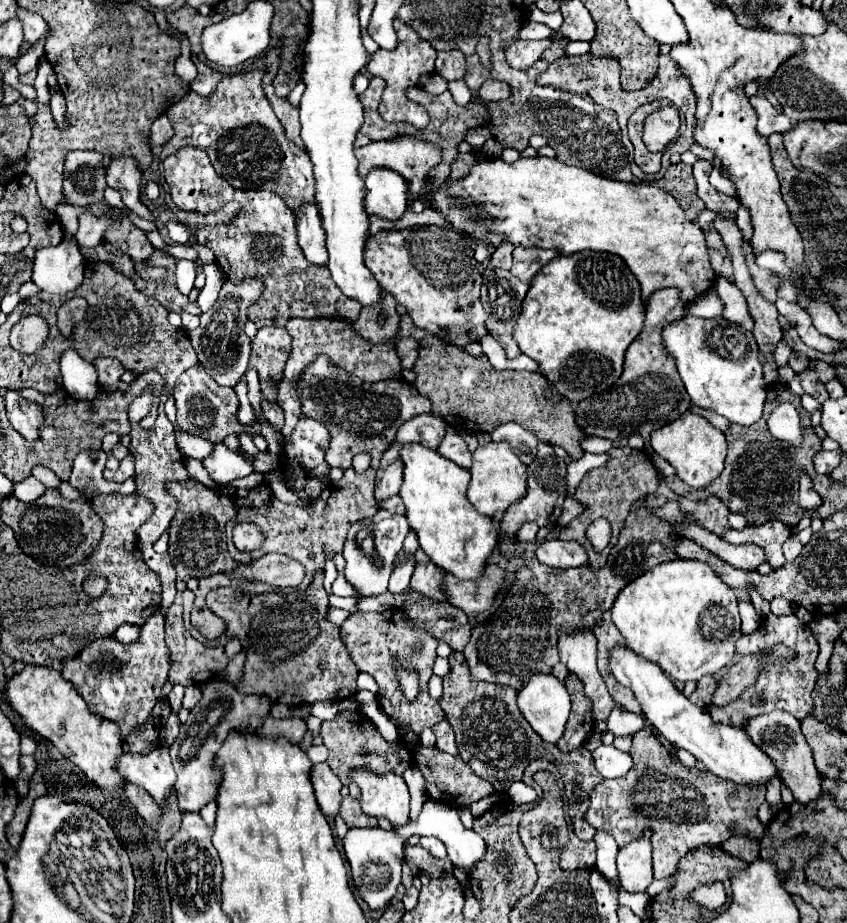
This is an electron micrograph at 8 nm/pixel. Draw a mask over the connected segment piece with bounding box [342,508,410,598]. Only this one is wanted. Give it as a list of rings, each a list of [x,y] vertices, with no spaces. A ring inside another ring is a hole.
[[[380,508],[374,516],[370,518],[364,518],[362,522],[356,522],[350,526],[348,530],[348,538],[346,538],[346,544],[344,544],[344,560],[346,560],[346,568],[344,568],[344,576],[346,576],[346,582],[354,586],[358,598],[368,598],[368,596],[378,596],[378,594],[384,594],[388,590],[388,578],[394,570],[394,560],[398,556],[398,552],[402,550],[402,542],[408,534],[410,526],[408,526],[408,520],[406,516],[400,516],[400,514],[392,514],[384,508]],[[360,530],[370,530],[372,538],[374,538],[374,556],[368,558],[362,554],[358,542],[356,542],[356,534]]]

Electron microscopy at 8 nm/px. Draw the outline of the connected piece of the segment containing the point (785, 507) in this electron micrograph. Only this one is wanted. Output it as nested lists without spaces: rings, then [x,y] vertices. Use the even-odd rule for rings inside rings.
[[[770,384],[766,406],[764,406],[764,418],[748,428],[740,428],[740,426],[732,424],[730,430],[726,432],[726,440],[728,440],[726,466],[716,480],[712,480],[706,488],[696,490],[692,486],[684,484],[678,476],[670,476],[670,478],[666,478],[668,488],[672,488],[676,494],[690,498],[690,500],[698,500],[708,494],[714,494],[730,508],[730,512],[738,512],[738,514],[746,516],[748,524],[752,524],[752,526],[760,526],[768,520],[780,520],[794,528],[804,516],[808,516],[808,512],[800,510],[800,506],[798,506],[796,476],[798,476],[800,468],[804,468],[812,476],[812,452],[820,452],[822,446],[820,446],[818,436],[810,428],[810,414],[802,408],[800,396],[796,396],[788,384]],[[782,402],[792,402],[800,412],[802,430],[804,430],[804,442],[800,448],[790,448],[788,444],[778,442],[766,426],[768,416]]]

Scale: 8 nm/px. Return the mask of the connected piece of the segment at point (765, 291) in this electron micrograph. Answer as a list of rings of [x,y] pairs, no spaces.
[[[742,238],[742,250],[744,250],[744,258],[746,258],[746,266],[750,270],[750,276],[752,276],[752,282],[756,284],[756,288],[760,290],[760,294],[768,300],[768,302],[776,302],[776,288],[778,288],[778,280],[764,268],[760,268],[756,264],[756,258],[752,254],[752,248],[750,248],[750,242],[746,238]]]

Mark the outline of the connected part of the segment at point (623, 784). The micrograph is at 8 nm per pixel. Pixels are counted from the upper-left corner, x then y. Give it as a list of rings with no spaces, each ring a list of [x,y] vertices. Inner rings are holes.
[[[654,726],[634,734],[630,756],[634,766],[626,776],[602,780],[590,794],[586,820],[596,830],[612,834],[620,848],[640,838],[644,828],[650,828],[656,880],[672,874],[678,860],[698,846],[718,846],[730,836],[748,836],[758,844],[762,842],[766,826],[758,820],[756,812],[766,802],[764,784],[734,784],[710,772],[682,766],[676,748]]]

